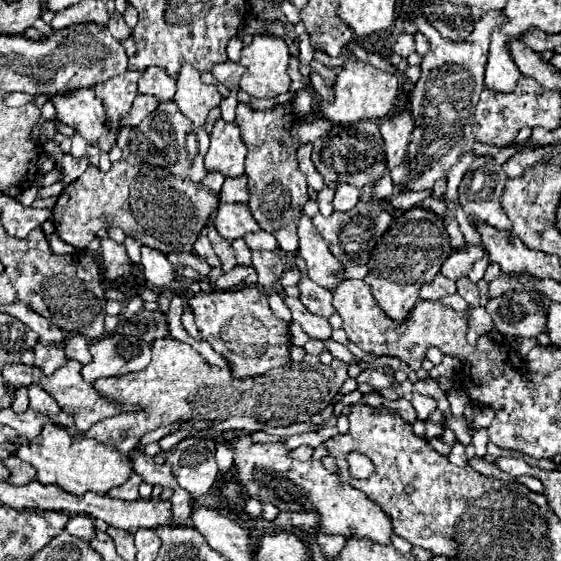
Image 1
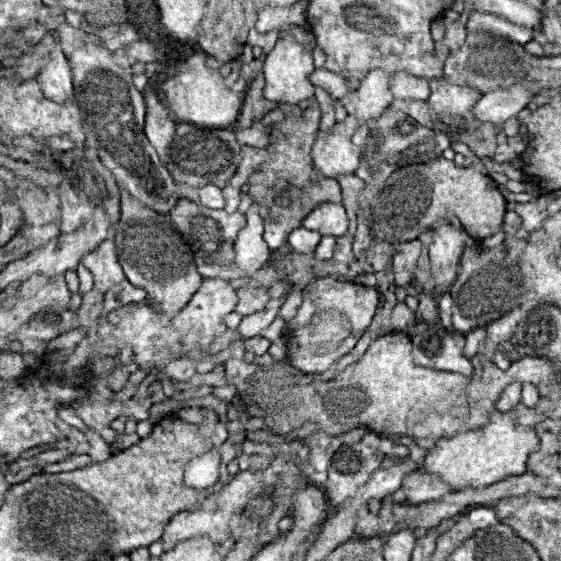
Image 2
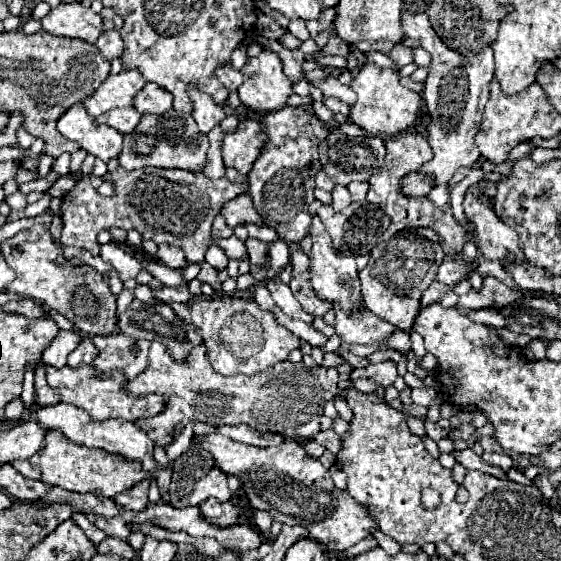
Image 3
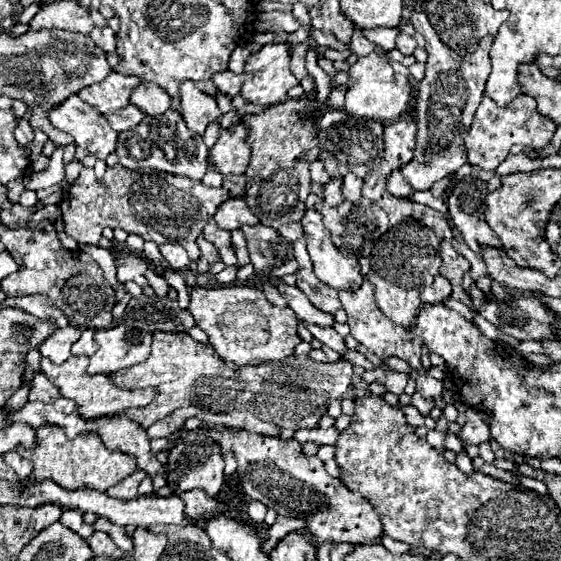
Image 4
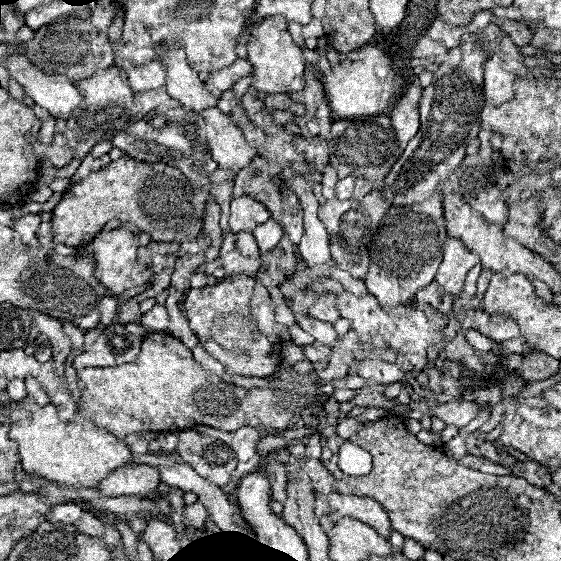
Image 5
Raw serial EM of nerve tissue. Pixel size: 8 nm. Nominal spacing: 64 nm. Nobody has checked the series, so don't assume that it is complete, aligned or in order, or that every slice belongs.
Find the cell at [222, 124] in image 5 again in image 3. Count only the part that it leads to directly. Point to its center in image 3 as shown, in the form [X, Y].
[241, 147]

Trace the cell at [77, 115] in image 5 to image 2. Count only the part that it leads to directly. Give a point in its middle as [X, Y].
[450, 108]

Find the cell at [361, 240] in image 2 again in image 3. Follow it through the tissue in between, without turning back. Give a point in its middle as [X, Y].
[215, 256]

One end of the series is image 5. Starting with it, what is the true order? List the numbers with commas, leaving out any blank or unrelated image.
5, 2, 1, 4, 3

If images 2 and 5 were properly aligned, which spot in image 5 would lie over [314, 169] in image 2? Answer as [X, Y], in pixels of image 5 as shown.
[256, 160]

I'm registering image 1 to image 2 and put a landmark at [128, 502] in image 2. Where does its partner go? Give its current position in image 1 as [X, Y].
[433, 504]

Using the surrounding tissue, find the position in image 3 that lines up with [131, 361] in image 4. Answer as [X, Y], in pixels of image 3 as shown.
[130, 370]

